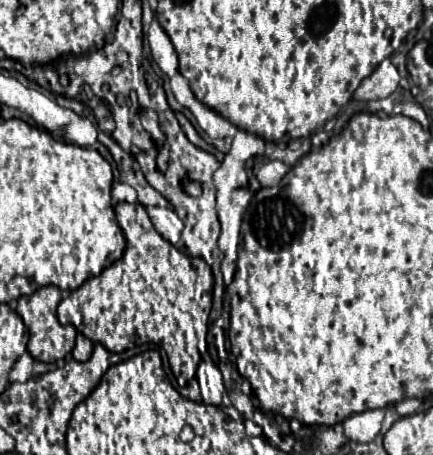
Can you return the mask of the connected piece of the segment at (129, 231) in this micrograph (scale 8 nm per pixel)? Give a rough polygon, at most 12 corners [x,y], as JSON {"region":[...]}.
{"region":[[115,216],[125,254],[57,308],[109,352],[151,342],[179,386],[195,377],[211,268]]}

